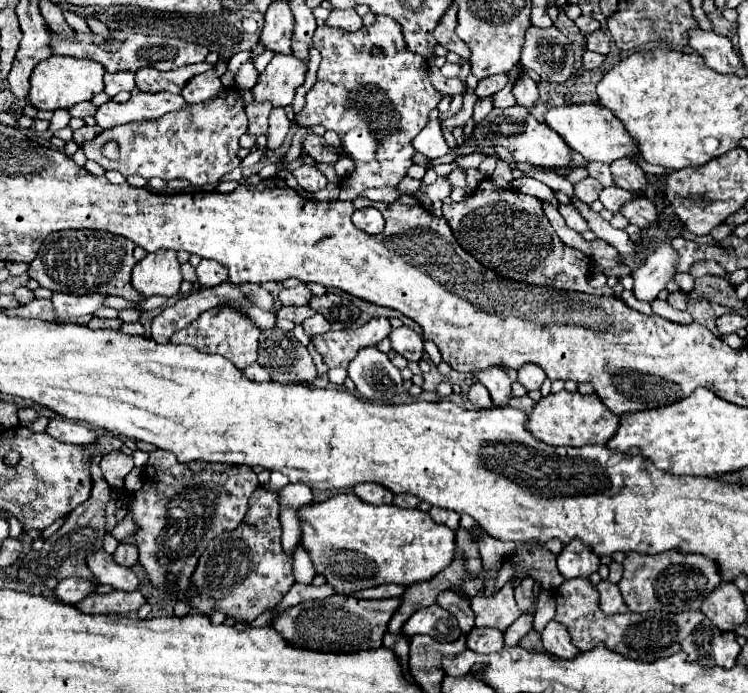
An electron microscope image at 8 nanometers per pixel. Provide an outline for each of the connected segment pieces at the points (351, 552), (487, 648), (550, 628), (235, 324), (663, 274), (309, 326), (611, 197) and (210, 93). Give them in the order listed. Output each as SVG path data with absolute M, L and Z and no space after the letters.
M339 493L323 503L299 509L301 547L309 553L315 573L323 575L339 595L351 595L383 583L411 585L443 571L455 555L455 533L437 525L421 509L371 505L353 493Z
M473 627L467 635L467 649L475 653L499 653L503 649L503 633L491 627Z
M551 621L545 629L543 629L543 647L547 653L553 653L555 657L561 659L575 659L579 649L575 649L575 645L571 643L571 637L567 633L567 629L555 621Z
M221 305L219 309L209 309L209 311L201 313L191 325L173 333L171 343L193 345L201 353L219 353L219 355L227 357L235 367L245 369L253 361L257 361L259 333L261 333L261 329L249 317L243 317L243 313L239 313L239 309L227 309L227 305Z
M661 243L645 259L645 263L633 271L635 297L643 301L653 301L659 295L659 291L663 291L665 285L675 279L677 263L679 263L677 251L669 243Z
M313 315L311 319L307 319L307 321L303 321L301 323L303 325L303 329L305 329L305 333L309 335L309 337L317 337L319 333L327 333L329 331L329 323L327 323L327 319L323 317L323 315Z
M609 187L609 189L603 189L601 195L599 195L599 201L605 205L605 209L617 213L627 201L633 201L633 199L641 199L643 193L635 193L635 191L627 191L627 189L621 189L621 187Z
M207 71L201 75L195 75L181 91L187 103L197 105L197 103L207 103L215 99L223 91L223 83L215 71Z

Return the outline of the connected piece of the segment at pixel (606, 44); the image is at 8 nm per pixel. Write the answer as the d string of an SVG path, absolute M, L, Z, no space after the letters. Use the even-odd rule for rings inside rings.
M597 29L595 33L589 33L587 35L587 49L603 53L603 55L609 55L609 51L611 51L609 35L603 29Z

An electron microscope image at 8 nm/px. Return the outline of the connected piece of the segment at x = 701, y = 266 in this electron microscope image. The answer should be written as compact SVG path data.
M697 261L693 267L691 267L691 271L689 271L695 279L699 279L699 277L703 277L703 275L715 275L715 277L727 277L727 273L721 269L721 265L719 263L715 263L715 261Z

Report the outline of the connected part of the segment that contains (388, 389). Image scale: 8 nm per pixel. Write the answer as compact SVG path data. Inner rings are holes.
M377 347L361 349L347 371L361 397L371 401L387 401L403 391L399 369Z

